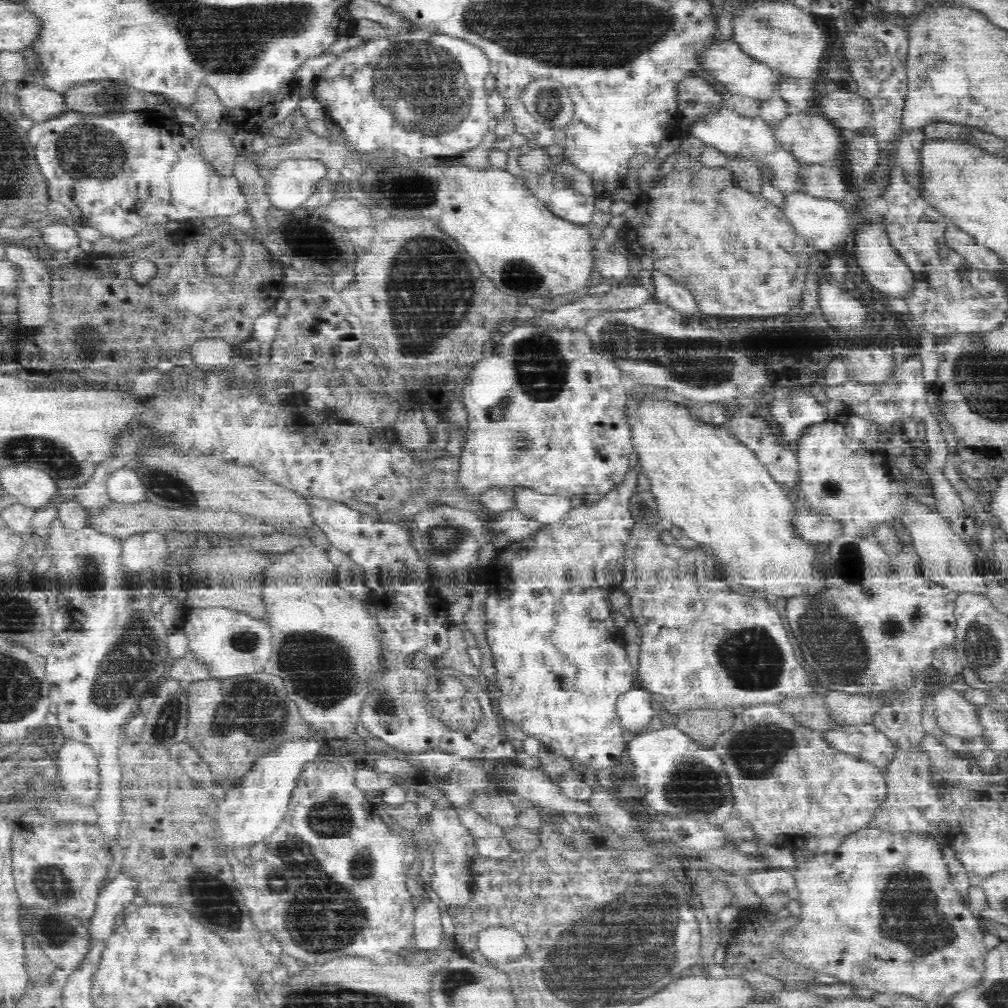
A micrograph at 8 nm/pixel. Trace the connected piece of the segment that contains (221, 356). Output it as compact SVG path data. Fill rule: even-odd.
M220 338L195 339L196 342L190 346L190 356L198 368L212 370L214 364L232 364L232 348L230 344L224 344Z

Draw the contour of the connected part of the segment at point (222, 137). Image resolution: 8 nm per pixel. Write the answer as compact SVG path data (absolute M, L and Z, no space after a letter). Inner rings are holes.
M204 130L200 134L199 142L201 144L200 152L215 174L218 174L218 177L233 176L236 149L232 146L230 137L218 130Z

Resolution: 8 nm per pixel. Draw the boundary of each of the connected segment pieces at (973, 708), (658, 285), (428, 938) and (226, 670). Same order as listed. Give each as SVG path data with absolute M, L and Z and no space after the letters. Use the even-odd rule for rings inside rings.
M951 683L942 689L931 692L932 697L934 697L934 703L936 703L936 709L938 709L938 725L946 729L949 734L959 736L966 741L968 741L968 738L972 740L974 738L983 737L986 727L982 724L981 706L966 700L959 693L958 685Z
M655 270L652 272L652 278L655 285L654 296L657 300L678 309L686 316L701 314L694 293L686 287L674 282L667 274Z
M426 901L415 908L416 940L415 951L430 952L442 944L442 911L433 901Z
M188 608L182 614L179 629L187 640L190 659L196 659L208 672L210 679L224 681L248 674L263 672L264 664L271 660L270 628L248 612L234 612L230 608Z

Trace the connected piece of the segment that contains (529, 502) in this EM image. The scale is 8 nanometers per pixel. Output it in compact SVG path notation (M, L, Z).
M521 489L516 498L516 507L524 514L554 525L562 520L567 520L572 502L570 498L560 495L547 495L532 489Z

